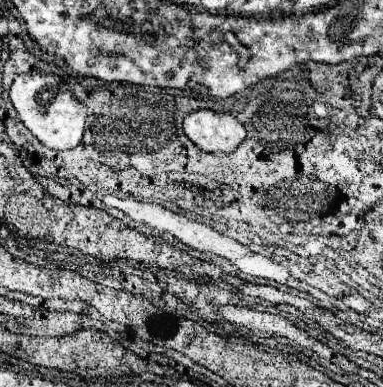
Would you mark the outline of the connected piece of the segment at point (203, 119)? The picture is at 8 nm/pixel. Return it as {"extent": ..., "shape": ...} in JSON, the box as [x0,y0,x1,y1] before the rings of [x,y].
{"extent":[183,109,247,153],"shape":[[[211,109],[191,111],[183,121],[185,135],[207,153],[231,153],[247,137],[245,127],[231,113]]]}

